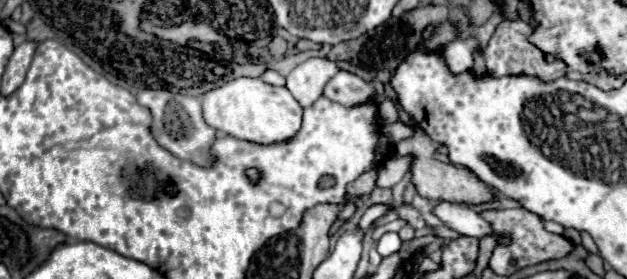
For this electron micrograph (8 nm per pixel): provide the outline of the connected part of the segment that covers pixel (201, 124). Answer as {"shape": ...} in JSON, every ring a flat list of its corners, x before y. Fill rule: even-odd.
{"shape":[[144,89,138,93,138,103,148,107,152,113,152,137,158,141,160,147,170,151,174,157,208,167,212,165,210,161,210,147,216,141,216,129,208,127,204,117,202,117,202,105,194,97,186,97,180,93,170,93,170,91,154,91,154,89],[168,105,168,129,164,123,164,113]]}

